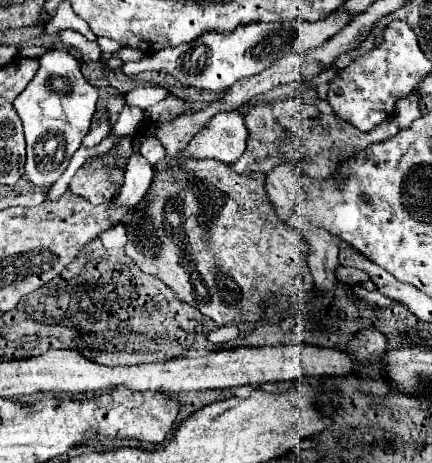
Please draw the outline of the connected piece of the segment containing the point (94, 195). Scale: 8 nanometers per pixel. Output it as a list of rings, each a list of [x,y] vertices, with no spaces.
[[[95,161],[93,165],[83,165],[75,173],[69,187],[73,193],[87,197],[93,205],[99,205],[99,203],[105,203],[115,193],[117,189],[115,183],[121,183],[121,181],[123,181],[121,169],[115,169],[111,175],[107,175],[103,171],[101,161]]]

